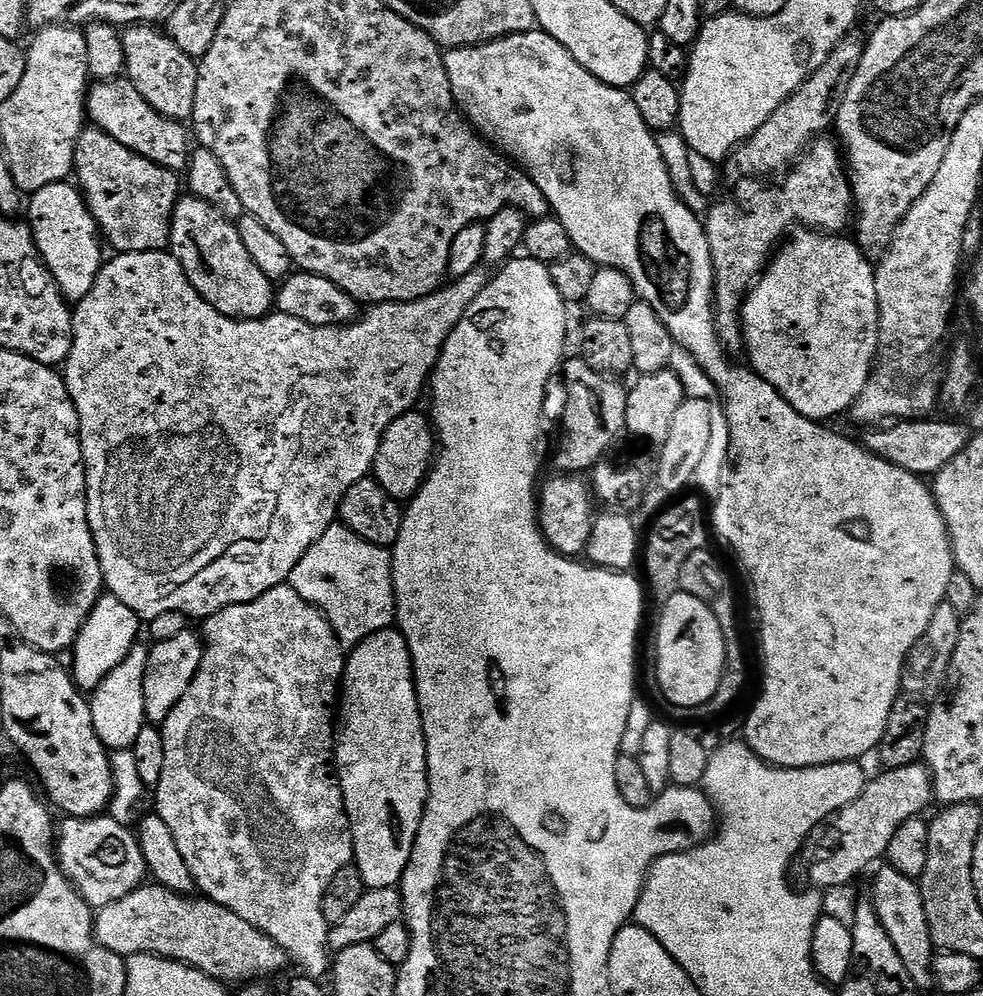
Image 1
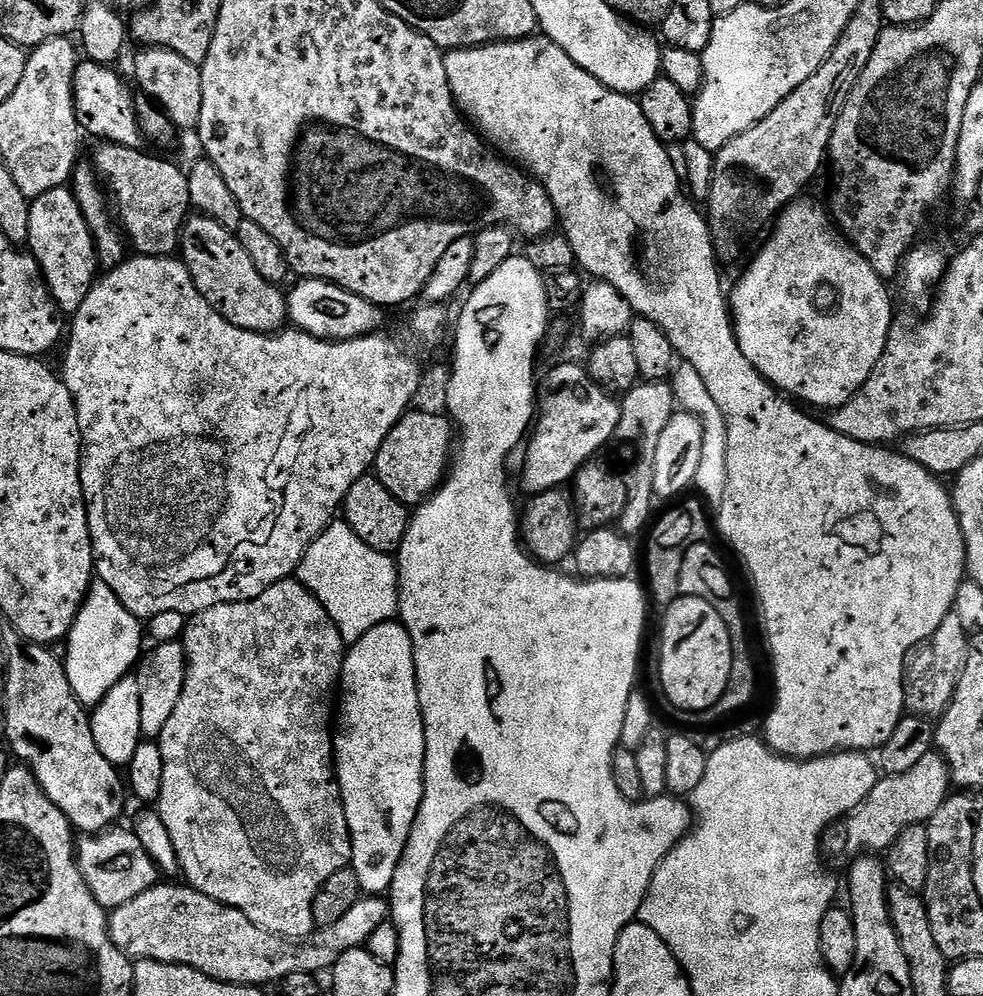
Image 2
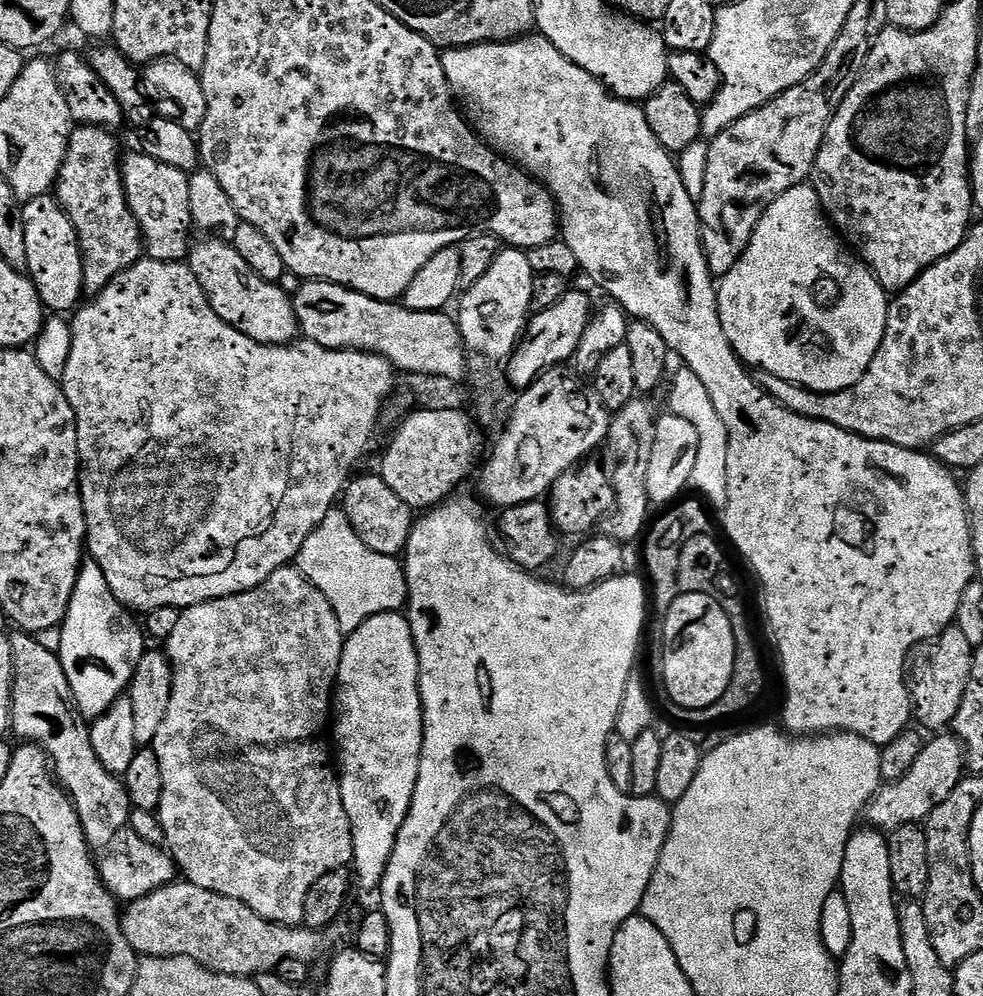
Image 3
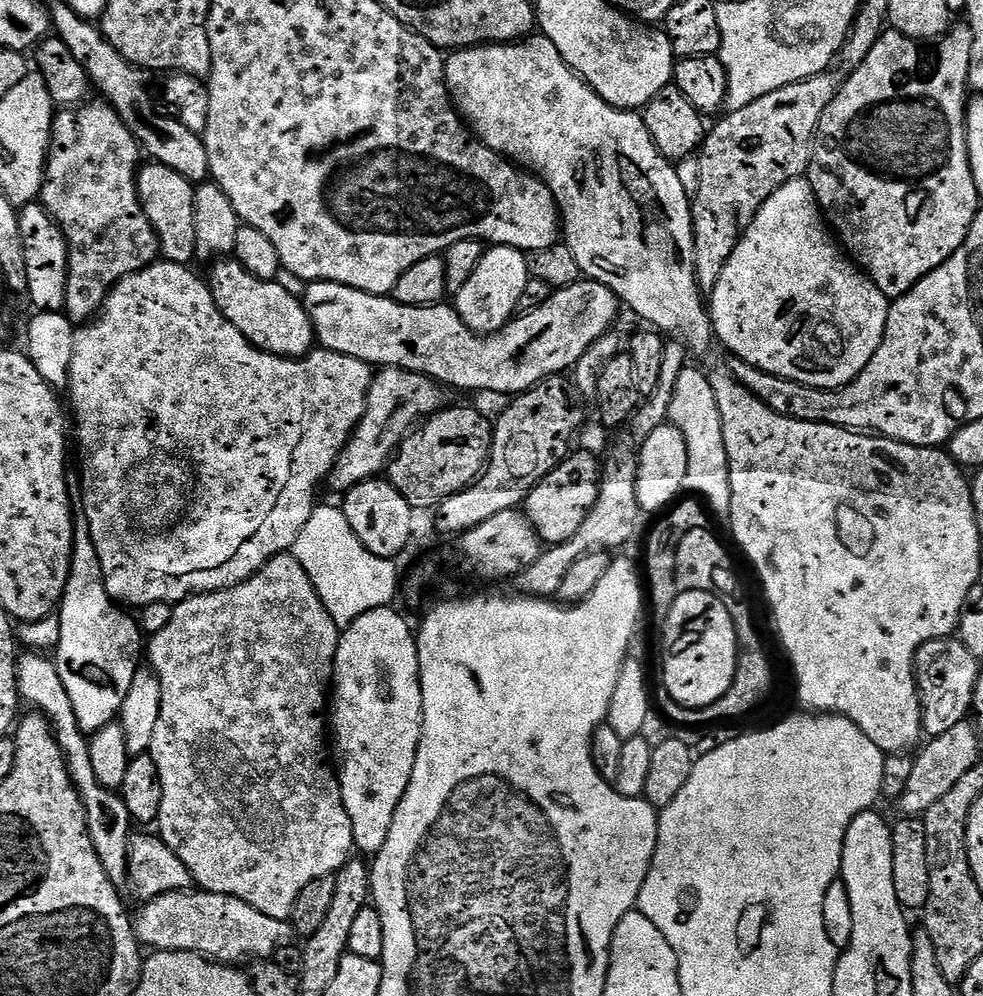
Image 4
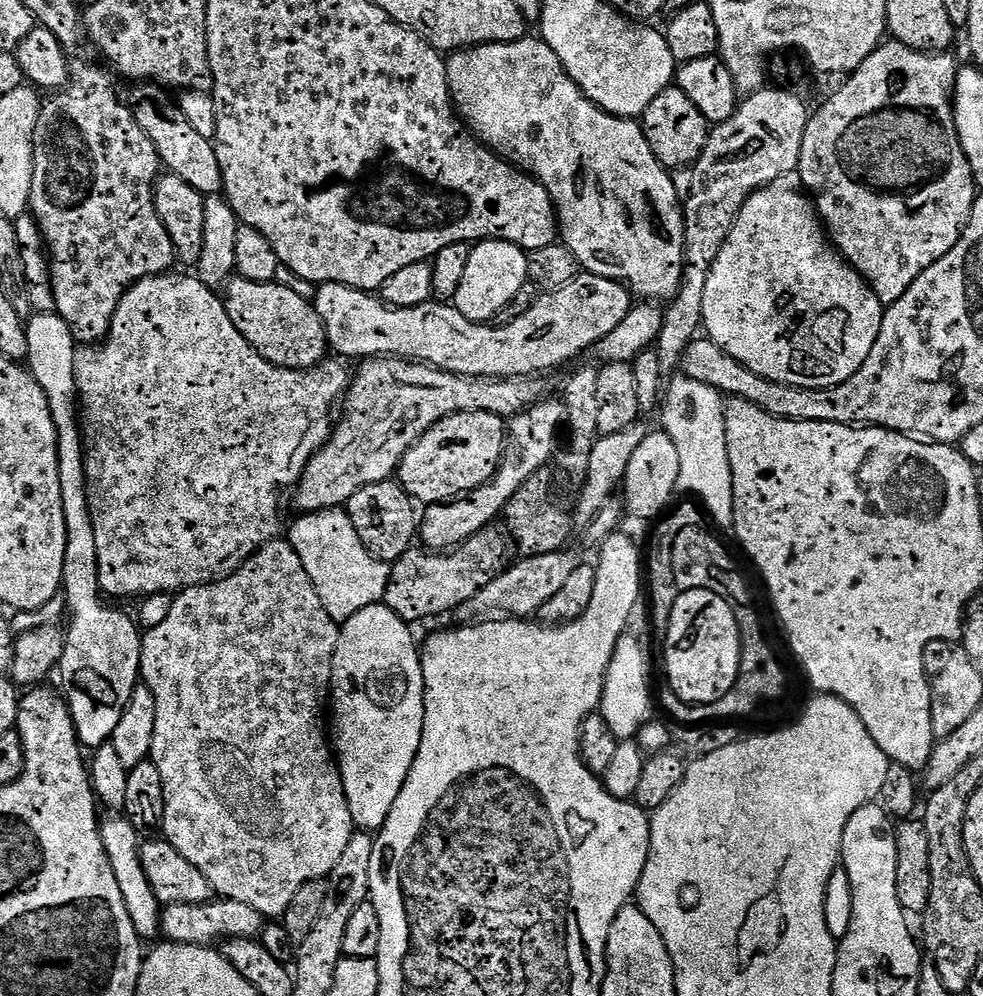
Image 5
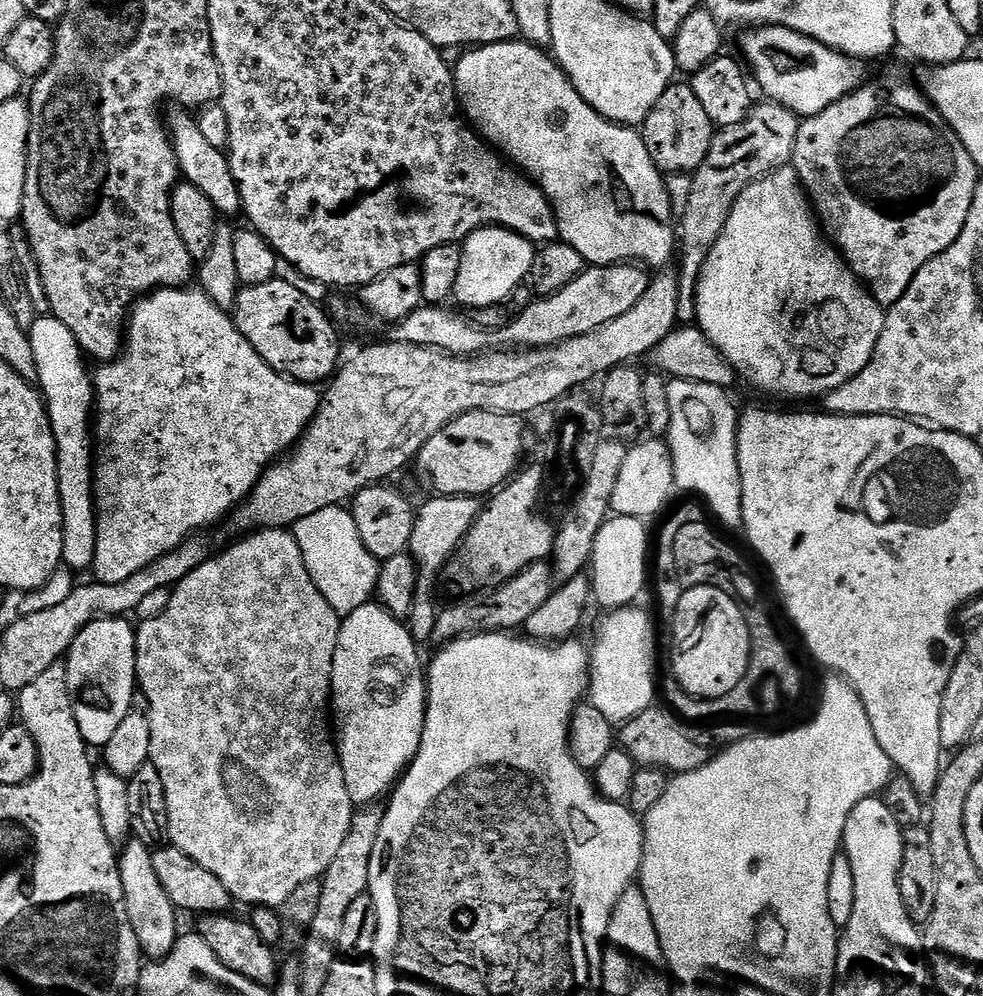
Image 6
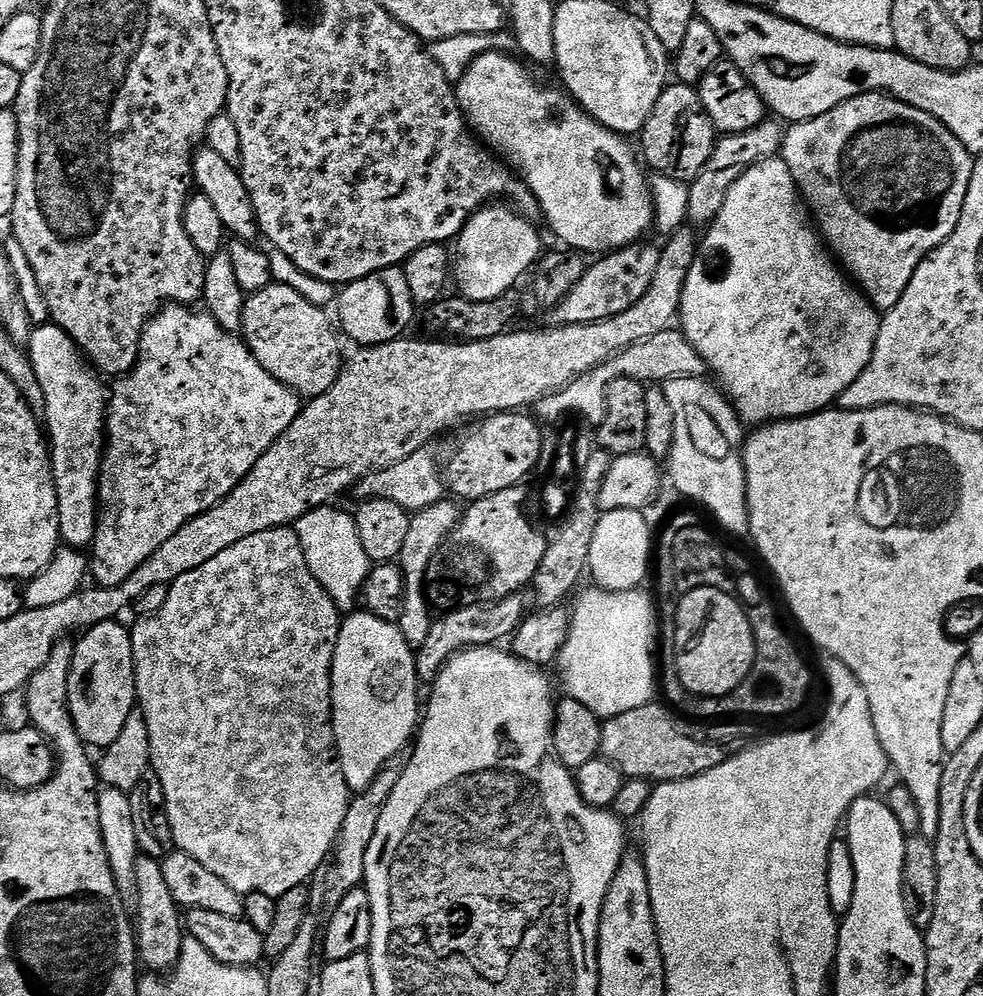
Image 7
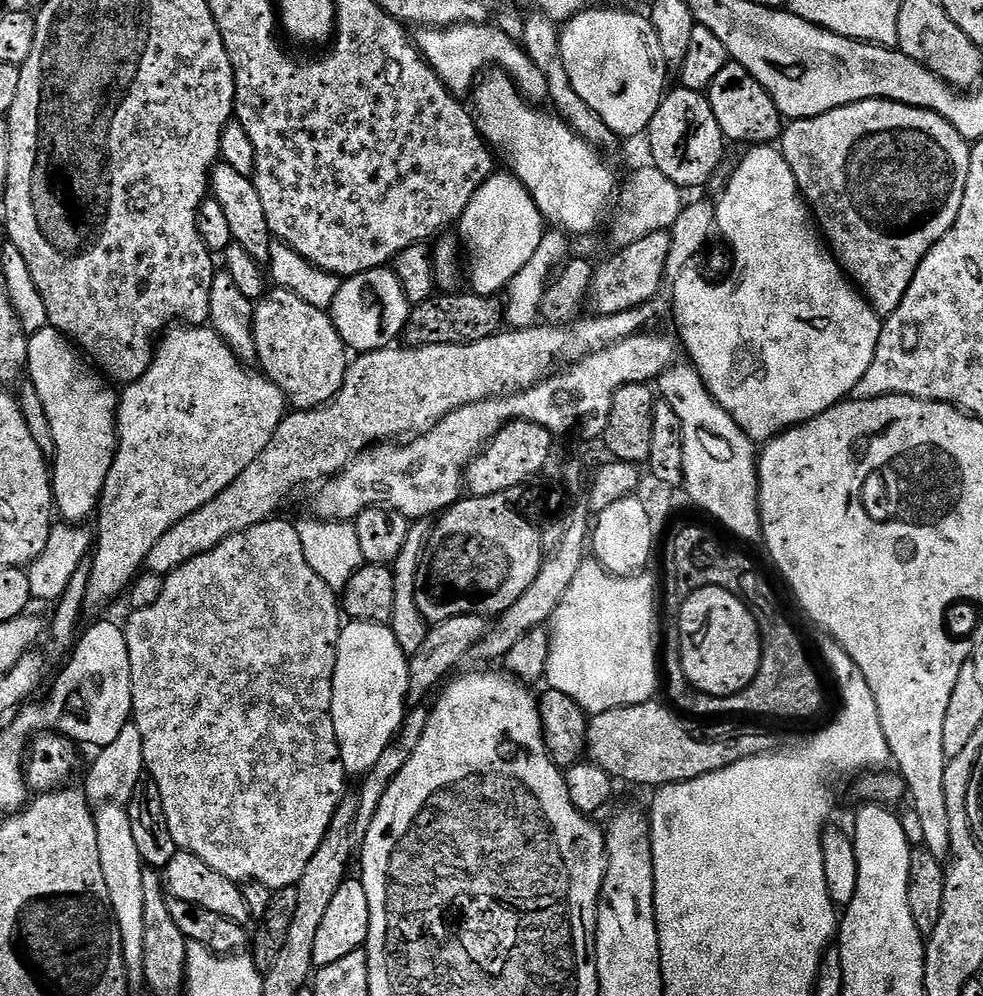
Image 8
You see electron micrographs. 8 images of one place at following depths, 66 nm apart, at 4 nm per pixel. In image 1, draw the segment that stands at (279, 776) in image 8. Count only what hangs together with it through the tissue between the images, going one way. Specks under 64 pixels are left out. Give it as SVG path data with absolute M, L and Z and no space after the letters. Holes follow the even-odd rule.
M289 583L274 586L274 590L266 590L266 594L262 594L262 598L254 598L254 602L226 606L226 610L218 610L218 614L207 617L203 624L202 639L205 646L202 666L198 666L198 674L194 674L190 690L182 694L182 702L178 702L174 710L170 710L170 718L166 718L162 725L166 766L162 766L162 778L154 790L155 815L160 816L166 826L170 826L170 834L174 834L174 842L178 842L178 851L182 853L195 887L201 888L204 891L201 893L207 899L238 914L238 918L250 922L250 926L262 930L262 934L269 936L282 948L289 961L300 967L297 969L303 975L313 978L327 977L330 972L330 925L326 914L322 914L322 898L330 882L334 882L334 874L338 874L338 870L342 870L354 860L352 827L346 814L340 778L336 774L338 732L334 727L338 716L338 697L344 679L346 649L338 642L330 622Z

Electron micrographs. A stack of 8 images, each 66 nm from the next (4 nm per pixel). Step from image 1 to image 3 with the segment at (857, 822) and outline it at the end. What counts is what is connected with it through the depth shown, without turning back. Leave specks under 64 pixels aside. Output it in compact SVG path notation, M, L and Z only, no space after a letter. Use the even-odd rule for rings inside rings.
M936 734L931 739L925 743L922 754L918 754L907 774L885 783L873 796L866 809L866 820L868 816L867 823L871 827L887 834L907 824L920 824L928 819L934 806L942 806L942 802L946 802L950 790L964 779L966 761L960 741L952 734Z

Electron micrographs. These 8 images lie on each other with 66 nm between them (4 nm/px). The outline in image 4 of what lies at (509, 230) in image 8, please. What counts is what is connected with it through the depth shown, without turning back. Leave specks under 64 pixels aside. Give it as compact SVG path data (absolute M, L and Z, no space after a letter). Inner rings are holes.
M493 245L485 251L473 277L462 286L462 290L455 293L455 310L469 329L491 335L505 328L513 319L529 283L527 255L516 248Z

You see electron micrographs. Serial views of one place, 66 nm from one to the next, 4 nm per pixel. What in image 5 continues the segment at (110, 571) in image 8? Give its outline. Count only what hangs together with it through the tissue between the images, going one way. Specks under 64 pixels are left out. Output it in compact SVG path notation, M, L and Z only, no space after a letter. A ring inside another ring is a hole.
M188 274L188 276L172 275L147 276L145 280L140 280L133 288L129 288L128 292L122 298L122 302L118 302L118 310L114 314L107 336L97 343L77 347L76 350L76 391L78 393L80 430L84 437L84 469L86 470L86 478L88 479L88 505L90 506L90 514L94 522L94 542L98 546L100 590L108 598L112 598L111 596L136 595L136 597L139 597L141 593L151 594L153 592L175 594L187 588L189 584L202 584L233 572L245 560L249 560L263 544L277 539L282 532L282 518L274 518L274 506L282 506L282 496L280 494L286 490L286 482L292 484L292 478L300 476L297 474L296 468L292 468L292 458L296 454L296 448L298 448L300 440L304 438L304 434L308 432L308 428L314 430L314 432L318 428L318 438L320 436L331 436L334 427L334 412L332 416L332 407L335 404L337 407L341 403L342 397L347 393L350 383L350 372L347 372L340 364L325 362L317 364L315 368L280 368L277 364L271 364L269 360L262 358L262 354L258 354L258 350L254 350L254 346L250 346L250 342L246 342L246 338L242 338L242 334L238 334L234 322L230 322L230 318L226 314L223 299L213 289L203 284L195 274Z

